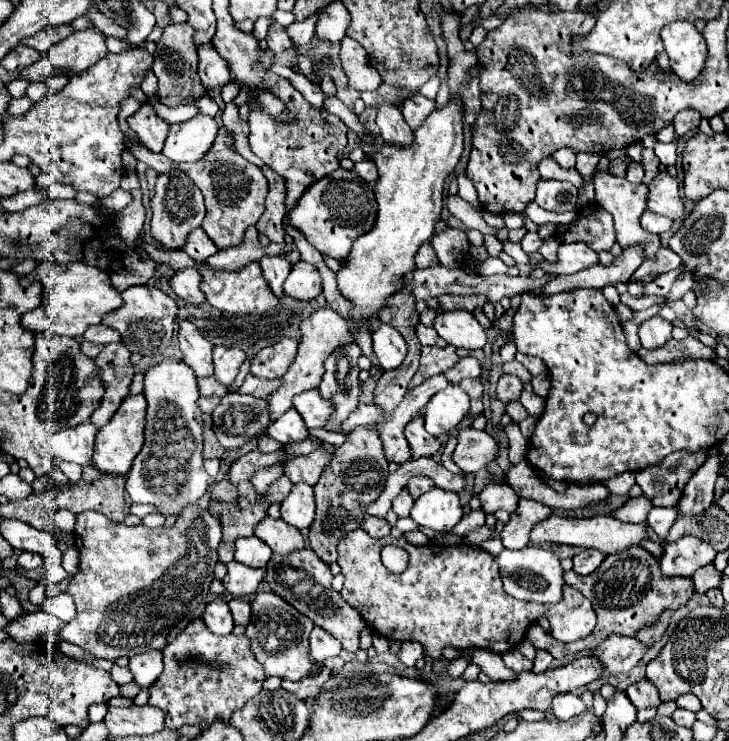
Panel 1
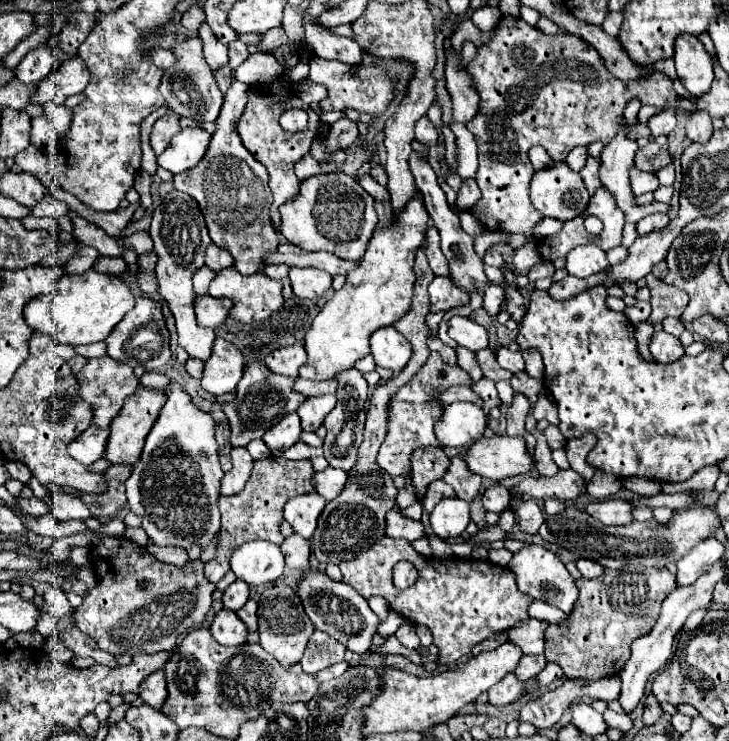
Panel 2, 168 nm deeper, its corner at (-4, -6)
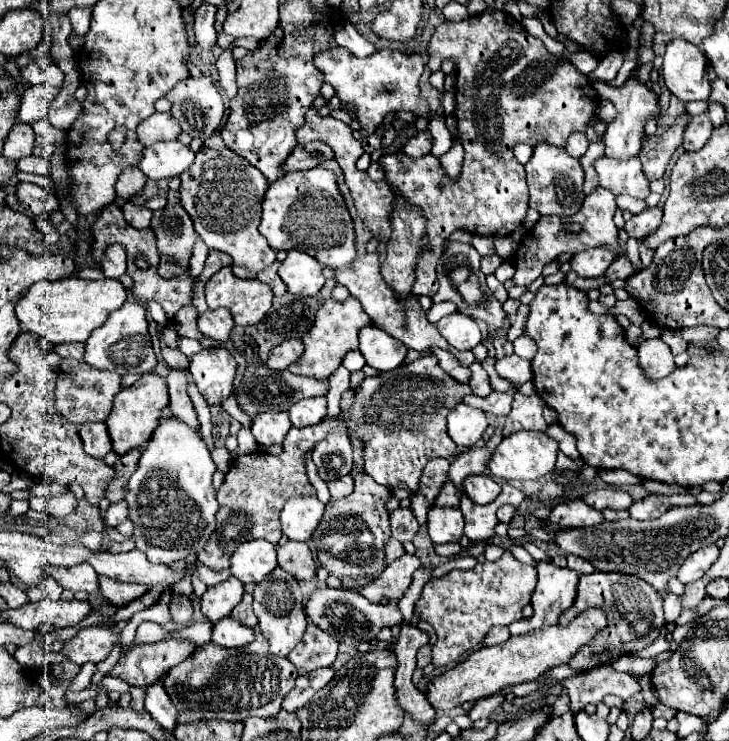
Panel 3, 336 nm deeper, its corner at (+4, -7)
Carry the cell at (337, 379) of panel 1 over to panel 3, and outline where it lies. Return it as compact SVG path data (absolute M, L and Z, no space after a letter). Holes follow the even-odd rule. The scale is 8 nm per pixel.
M339 430L313 448L313 462L319 468L319 476L327 482L329 478L341 478L353 468L353 446L345 430Z

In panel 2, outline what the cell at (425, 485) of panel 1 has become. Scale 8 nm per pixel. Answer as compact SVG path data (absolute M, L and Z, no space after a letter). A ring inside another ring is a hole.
M433 481L433 483L429 485L429 489L427 489L425 499L423 499L423 509L425 509L427 513L431 513L431 511L435 509L437 501L441 501L441 499L445 499L445 497L455 497L453 487L447 485L445 481Z

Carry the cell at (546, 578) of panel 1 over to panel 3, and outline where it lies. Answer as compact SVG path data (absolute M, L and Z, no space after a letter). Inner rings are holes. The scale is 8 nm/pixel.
M537 562L537 586L533 590L533 616L508 626L511 635L521 635L557 624L559 616L573 604L579 576L569 568L559 568L553 562Z

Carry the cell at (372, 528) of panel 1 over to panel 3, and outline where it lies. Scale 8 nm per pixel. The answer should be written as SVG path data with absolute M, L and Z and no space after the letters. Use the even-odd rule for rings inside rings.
M397 508L389 514L391 522L391 534L399 542L411 542L419 530L417 518L413 518L413 512L409 508Z

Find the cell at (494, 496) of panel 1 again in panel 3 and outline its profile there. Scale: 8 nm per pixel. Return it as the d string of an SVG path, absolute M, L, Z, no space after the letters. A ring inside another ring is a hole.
M471 476L465 480L465 492L475 504L489 504L501 494L501 486L491 476Z

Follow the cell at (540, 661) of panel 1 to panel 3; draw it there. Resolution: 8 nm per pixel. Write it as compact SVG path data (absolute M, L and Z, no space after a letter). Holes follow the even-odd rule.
M493 694L489 698L481 698L475 702L475 706L469 710L469 718L471 720L481 720L481 718L489 718L491 712L505 702L505 696L503 694Z

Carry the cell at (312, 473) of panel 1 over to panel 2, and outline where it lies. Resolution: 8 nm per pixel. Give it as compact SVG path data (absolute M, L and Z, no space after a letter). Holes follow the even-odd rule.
M327 467L325 471L319 471L313 475L313 485L317 489L319 495L323 495L327 501L331 501L333 497L341 495L341 489L345 489L345 481L349 479L349 473L341 471L341 469L333 469Z

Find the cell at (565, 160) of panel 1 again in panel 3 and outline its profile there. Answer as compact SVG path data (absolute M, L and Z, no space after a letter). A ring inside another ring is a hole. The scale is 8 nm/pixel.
M571 134L571 138L569 138L565 150L567 150L569 156L581 158L581 156L587 152L587 146L589 146L589 142L587 142L585 134Z

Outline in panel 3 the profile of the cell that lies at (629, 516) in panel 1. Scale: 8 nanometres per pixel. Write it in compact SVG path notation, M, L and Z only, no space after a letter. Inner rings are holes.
M569 500L557 504L547 522L551 526L595 526L605 522L605 518L599 510L587 506L583 500Z

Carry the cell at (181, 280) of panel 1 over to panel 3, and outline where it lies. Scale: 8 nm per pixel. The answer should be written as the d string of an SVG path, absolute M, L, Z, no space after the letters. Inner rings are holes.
M217 308L217 310L207 310L205 314L201 314L197 318L197 328L207 336L213 338L217 342L229 340L229 332L233 328L233 318L229 314L229 310L225 308Z

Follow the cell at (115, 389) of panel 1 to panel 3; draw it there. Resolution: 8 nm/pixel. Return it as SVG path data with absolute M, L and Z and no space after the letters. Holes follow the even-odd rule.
M63 360L57 368L57 412L69 422L81 426L85 422L105 422L111 412L113 398L123 388L121 376L107 370L97 370L85 362Z

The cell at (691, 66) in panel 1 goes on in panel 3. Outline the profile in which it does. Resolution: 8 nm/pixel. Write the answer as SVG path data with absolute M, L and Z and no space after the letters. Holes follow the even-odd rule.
M675 38L667 44L663 60L663 78L673 96L683 102L709 98L707 60L695 44Z

